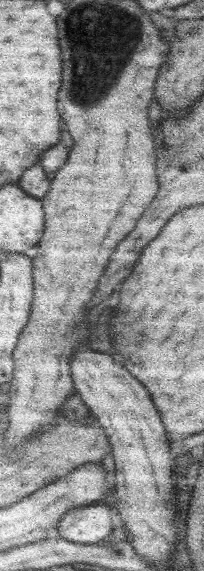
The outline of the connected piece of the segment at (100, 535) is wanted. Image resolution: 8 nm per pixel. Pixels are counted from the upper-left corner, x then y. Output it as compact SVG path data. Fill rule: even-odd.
M105 502L77 508L59 520L55 532L59 538L73 544L103 544L113 534L111 508Z

